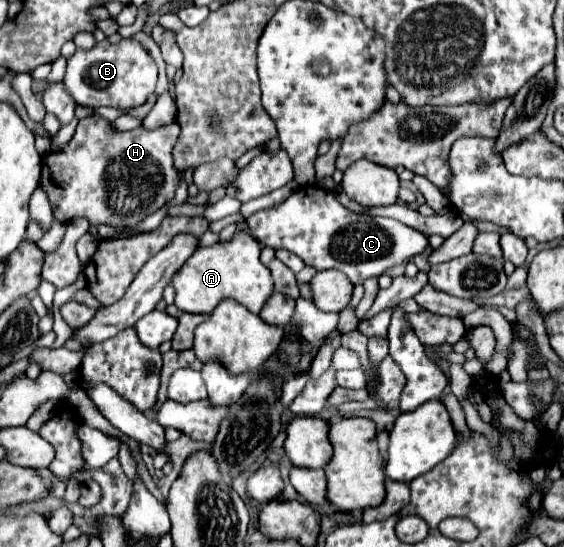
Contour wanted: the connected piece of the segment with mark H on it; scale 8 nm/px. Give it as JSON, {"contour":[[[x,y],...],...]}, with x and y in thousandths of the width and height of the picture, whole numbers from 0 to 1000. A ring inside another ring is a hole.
{"contour":[[[163,207],[142,218],[128,254],[117,265],[89,269],[89,280],[74,287],[74,320],[67,342],[85,356],[96,397],[110,408],[152,397],[160,408],[238,411],[309,364],[316,316],[305,305],[305,269],[312,265],[316,247],[316,225],[298,225],[270,239],[259,232],[245,232],[238,239],[202,239],[195,221],[174,207]]]}

